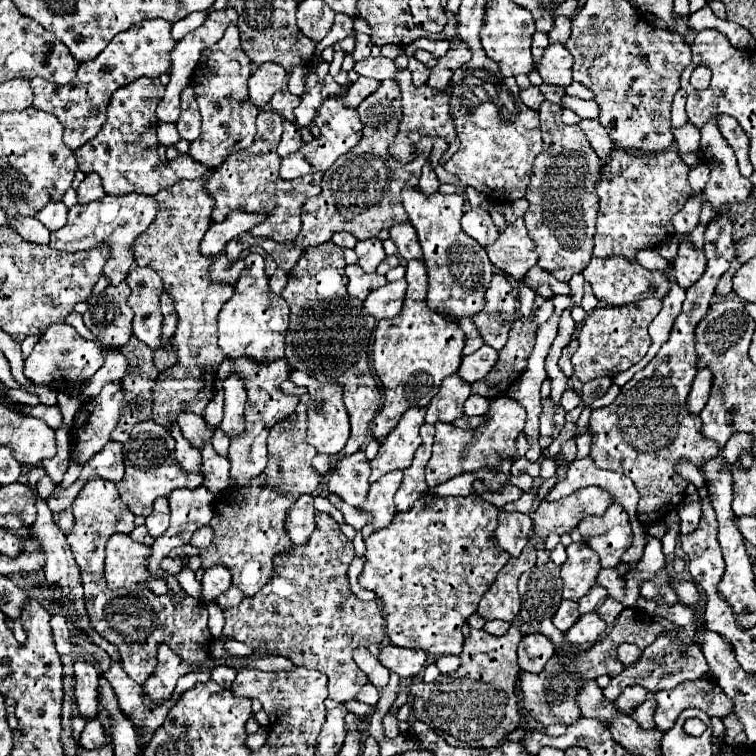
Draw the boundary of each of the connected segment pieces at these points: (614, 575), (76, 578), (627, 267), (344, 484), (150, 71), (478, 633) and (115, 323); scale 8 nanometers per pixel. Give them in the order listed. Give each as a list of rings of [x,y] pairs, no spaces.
[[[645,533],[647,545],[639,563],[619,563],[617,567],[601,569],[597,573],[597,583],[607,589],[607,597],[617,599],[623,607],[633,607],[639,599],[639,587],[645,581],[653,581],[657,573],[665,571],[665,557],[661,551],[661,541]]]
[[[31,467],[31,469],[27,471],[27,485],[29,485],[29,489],[31,489],[33,495],[35,495],[35,507],[37,507],[37,519],[35,519],[35,523],[31,525],[31,533],[29,533],[29,535],[31,535],[33,541],[37,541],[37,549],[41,551],[41,555],[45,555],[45,565],[43,565],[45,579],[47,579],[49,583],[61,585],[63,593],[73,601],[73,607],[67,611],[67,615],[71,617],[73,625],[79,627],[79,629],[83,629],[83,631],[93,639],[93,643],[97,643],[101,649],[105,649],[105,651],[109,653],[109,657],[111,657],[113,661],[119,661],[117,647],[113,647],[111,643],[107,643],[105,639],[101,639],[101,637],[97,635],[97,631],[93,631],[91,625],[89,625],[89,617],[87,617],[87,613],[85,613],[85,603],[83,603],[83,587],[81,587],[81,573],[79,573],[79,567],[77,567],[77,563],[75,563],[75,559],[73,559],[73,553],[71,553],[71,549],[69,549],[69,545],[67,545],[65,535],[61,533],[61,529],[59,529],[59,527],[55,525],[55,521],[53,521],[53,515],[51,515],[51,511],[49,511],[49,507],[47,507],[47,499],[39,499],[39,495],[37,495],[37,481],[39,481],[41,477],[45,477],[45,475],[47,475],[47,473],[45,473],[43,467]]]
[[[609,257],[609,259],[591,259],[591,263],[583,269],[583,277],[591,283],[595,297],[601,305],[627,305],[641,301],[645,297],[659,297],[663,299],[669,291],[669,281],[661,273],[647,271],[639,263],[631,263],[625,257]]]
[[[363,449],[349,457],[341,457],[327,483],[329,493],[335,493],[345,503],[359,507],[369,495],[369,475],[369,461]]]
[[[145,19],[143,23],[131,27],[113,37],[113,41],[97,55],[93,61],[85,61],[79,65],[75,79],[67,85],[57,85],[45,81],[43,77],[35,77],[31,81],[33,89],[33,107],[53,113],[61,125],[65,127],[63,143],[69,149],[79,149],[83,143],[93,139],[101,125],[105,123],[105,109],[111,95],[121,87],[139,77],[159,77],[169,69],[169,53],[175,47],[171,37],[171,23],[163,19]]]
[[[509,627],[509,631],[501,637],[489,635],[483,629],[471,629],[469,637],[463,643],[463,651],[459,653],[461,665],[457,671],[449,675],[439,675],[433,683],[413,681],[409,691],[413,695],[413,715],[415,719],[429,723],[429,727],[439,733],[447,743],[455,747],[495,747],[505,735],[513,733],[519,723],[517,713],[517,695],[515,695],[515,679],[519,675],[517,665],[517,645],[521,641],[521,631],[517,627]]]
[[[121,281],[119,285],[109,285],[99,297],[87,301],[89,311],[83,315],[83,321],[105,345],[121,347],[131,337],[133,309],[127,305],[129,293],[131,289],[127,281]]]

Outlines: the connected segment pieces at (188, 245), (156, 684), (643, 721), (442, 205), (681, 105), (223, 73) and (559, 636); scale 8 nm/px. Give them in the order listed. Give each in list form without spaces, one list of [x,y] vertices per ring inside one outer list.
[[[207,173],[205,177],[195,179],[195,181],[179,181],[171,189],[159,191],[155,195],[155,199],[159,201],[159,213],[157,213],[155,221],[149,225],[149,229],[145,231],[145,235],[141,235],[135,243],[137,265],[151,267],[153,271],[157,271],[157,275],[163,281],[163,291],[173,299],[173,305],[175,305],[175,311],[179,317],[175,335],[171,337],[171,345],[173,345],[173,353],[177,357],[177,363],[173,367],[165,369],[163,373],[159,373],[155,387],[153,387],[153,421],[163,427],[173,427],[177,423],[177,415],[181,411],[203,415],[207,403],[215,395],[217,369],[219,369],[221,361],[225,359],[225,355],[219,351],[219,345],[217,345],[217,315],[219,315],[221,307],[233,297],[233,285],[213,283],[207,277],[207,269],[211,267],[213,259],[203,257],[199,251],[199,243],[211,225],[211,211],[213,211],[213,199],[203,189],[203,183],[207,181],[209,175],[211,173]]]
[[[159,645],[159,651],[157,651],[157,667],[153,671],[153,675],[149,675],[149,679],[143,683],[143,689],[145,693],[161,703],[163,699],[171,697],[175,685],[177,685],[177,679],[187,675],[187,673],[197,673],[197,671],[205,671],[209,667],[215,665],[215,659],[213,657],[207,657],[205,663],[201,663],[201,667],[193,667],[189,663],[185,663],[179,655],[175,655],[173,651],[169,651],[169,647],[165,645]]]
[[[647,693],[647,701],[643,705],[639,705],[633,713],[631,713],[631,719],[641,725],[641,729],[653,729],[655,727],[655,721],[653,721],[653,713],[655,713],[655,699],[653,699],[653,693]]]
[[[405,187],[405,191],[401,191],[401,199],[423,249],[423,261],[429,277],[429,307],[447,313],[453,319],[465,315],[471,317],[481,311],[481,307],[485,305],[485,285],[491,281],[495,267],[489,261],[485,249],[461,229],[461,215],[465,213],[465,195],[425,195],[423,191],[419,191],[419,187]]]
[[[679,89],[677,93],[675,93],[675,99],[673,99],[673,111],[671,111],[671,127],[675,127],[675,129],[679,129],[679,127],[683,127],[689,119],[687,119],[687,113],[685,113],[685,91],[683,89]]]
[[[229,25],[223,39],[201,53],[195,69],[197,71],[191,85],[195,89],[201,111],[201,135],[191,143],[189,155],[215,169],[231,153],[253,145],[255,117],[259,113],[247,95],[247,79],[252,73],[252,63],[241,49],[241,35],[237,25]]]
[[[543,543],[539,545],[539,553],[537,553],[537,563],[525,571],[519,579],[519,595],[521,595],[521,623],[525,627],[529,627],[533,633],[541,633],[545,637],[549,637],[553,641],[553,645],[557,647],[557,657],[561,657],[565,653],[565,635],[561,631],[557,631],[557,627],[553,625],[553,615],[557,611],[557,607],[561,605],[561,575],[559,575],[559,567],[549,559],[549,555],[543,551]]]

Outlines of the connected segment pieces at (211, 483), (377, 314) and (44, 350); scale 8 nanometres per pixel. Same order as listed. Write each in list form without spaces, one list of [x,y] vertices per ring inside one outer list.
[[[207,443],[203,449],[201,449],[201,455],[203,455],[203,469],[201,473],[205,475],[203,477],[203,485],[213,491],[213,493],[221,493],[229,487],[229,461],[225,457],[219,457],[215,453],[215,449],[211,447],[211,443]]]
[[[401,279],[397,283],[387,283],[385,287],[379,287],[377,291],[373,291],[363,301],[363,305],[365,305],[367,313],[373,315],[377,321],[393,319],[401,311],[401,305],[405,299],[405,289],[407,289],[405,279]]]
[[[59,323],[59,325],[51,325],[41,335],[35,349],[25,359],[25,377],[33,383],[51,387],[53,391],[71,393],[75,389],[81,389],[85,385],[85,381],[91,379],[101,369],[103,361],[105,361],[105,357],[97,343],[83,339],[71,325]]]

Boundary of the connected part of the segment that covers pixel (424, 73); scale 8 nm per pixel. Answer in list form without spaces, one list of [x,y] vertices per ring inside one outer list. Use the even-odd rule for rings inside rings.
[[[409,57],[409,71],[413,73],[413,85],[415,87],[425,85],[427,79],[429,79],[429,73],[431,73],[431,69],[425,63],[417,61],[415,57]]]

